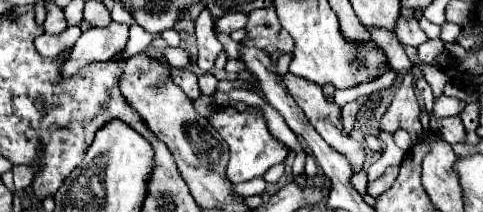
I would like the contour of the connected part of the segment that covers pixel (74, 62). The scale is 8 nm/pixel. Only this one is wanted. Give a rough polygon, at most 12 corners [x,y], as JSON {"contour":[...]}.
{"contour":[[128,25],[90,27],[72,49],[64,75],[106,61],[126,47]]}

